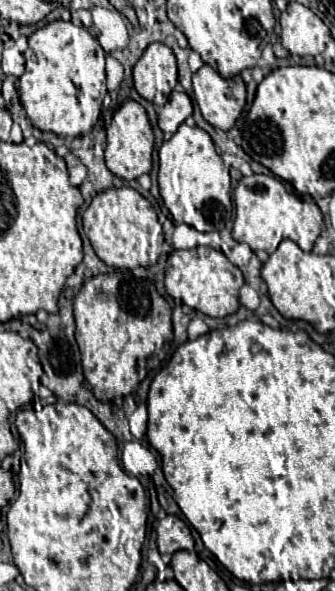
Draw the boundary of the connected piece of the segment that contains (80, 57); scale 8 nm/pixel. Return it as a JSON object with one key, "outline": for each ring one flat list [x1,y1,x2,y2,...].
{"outline":[[56,20,28,38,26,70,20,76,20,102,34,128,58,136,88,134,106,96,106,53,84,26]]}

